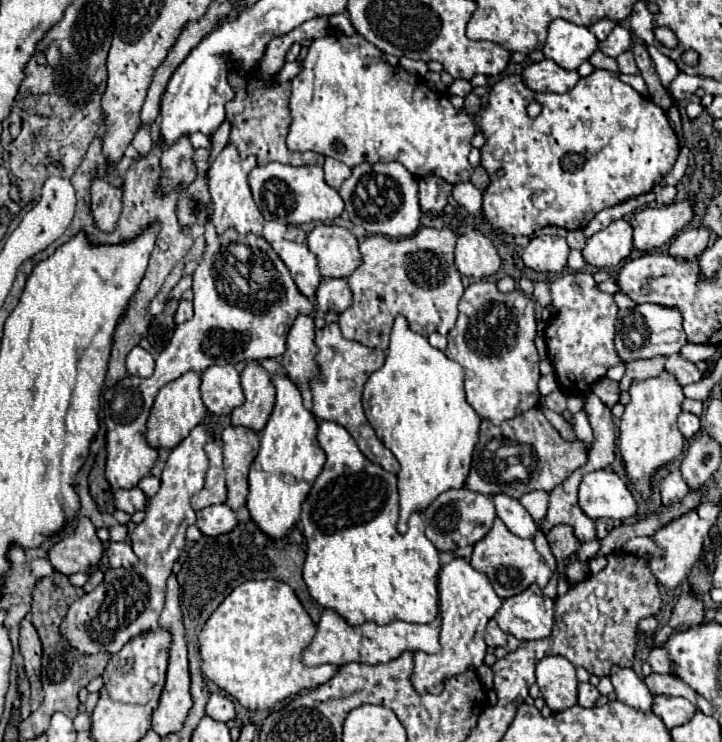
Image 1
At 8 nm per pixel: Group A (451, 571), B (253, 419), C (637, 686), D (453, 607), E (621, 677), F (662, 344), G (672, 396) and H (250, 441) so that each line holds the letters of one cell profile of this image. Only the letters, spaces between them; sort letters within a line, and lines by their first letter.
A D
B
C E
F
G
H

